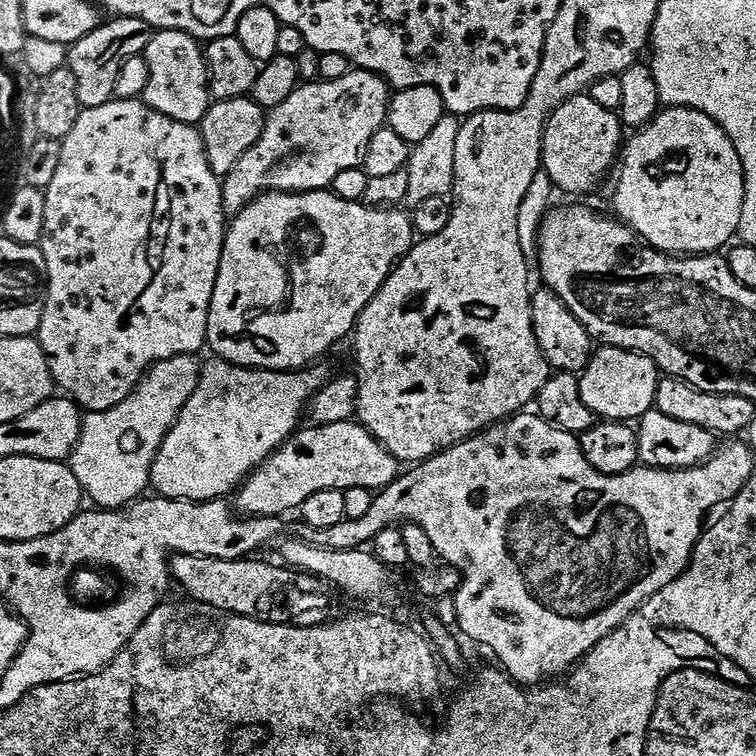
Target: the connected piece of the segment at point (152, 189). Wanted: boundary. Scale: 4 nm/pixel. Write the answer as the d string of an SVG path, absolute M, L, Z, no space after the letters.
M114 98L102 106L81 111L78 122L74 122L74 130L70 130L70 134L66 134L62 141L62 166L58 166L54 182L50 182L50 186L43 189L43 194L46 198L46 226L38 247L44 254L48 271L48 297L44 303L38 339L48 359L55 387L61 393L67 394L81 409L88 412L110 410L121 404L140 384L148 369L158 362L205 351L210 302L214 298L214 286L218 282L218 270L224 249L224 185L221 177L214 174L206 158L206 146L200 137L199 127L174 122L174 118L166 118L166 114L155 112L143 99Z

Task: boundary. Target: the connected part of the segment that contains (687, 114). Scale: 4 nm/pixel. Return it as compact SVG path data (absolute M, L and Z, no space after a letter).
M665 107L645 128L633 131L618 157L615 176L616 189L612 192L615 215L658 252L688 256L716 254L727 249L740 231L744 167L731 138L720 129L718 122L698 110Z

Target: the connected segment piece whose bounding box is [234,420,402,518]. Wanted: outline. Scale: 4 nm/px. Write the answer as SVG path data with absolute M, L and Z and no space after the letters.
M347 420L319 426L304 426L288 441L277 448L268 458L267 464L260 465L243 484L234 496L234 504L243 515L249 516L278 516L287 517L287 512L295 513L310 498L310 494L318 494L322 490L336 488L345 492L348 488L371 488L379 490L389 488L402 475L402 464L375 440L359 422Z

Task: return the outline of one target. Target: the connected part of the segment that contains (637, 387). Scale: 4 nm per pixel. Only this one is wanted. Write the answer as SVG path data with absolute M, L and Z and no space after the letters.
M600 346L592 353L592 361L579 373L580 397L601 421L636 422L656 407L656 395L662 379L660 367L648 356L625 348Z

